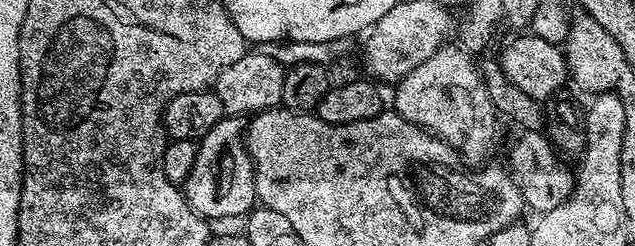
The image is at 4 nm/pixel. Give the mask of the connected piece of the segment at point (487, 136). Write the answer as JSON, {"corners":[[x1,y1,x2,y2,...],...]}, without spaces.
{"corners":[[443,44,436,53,428,56,428,60,424,60,424,64,412,68,408,76,397,82,393,87,392,110,404,120,447,142,471,167,478,168,489,159,486,157,494,138,496,111,475,59,461,45,450,45]]}

